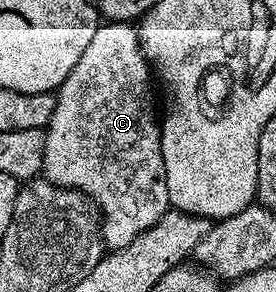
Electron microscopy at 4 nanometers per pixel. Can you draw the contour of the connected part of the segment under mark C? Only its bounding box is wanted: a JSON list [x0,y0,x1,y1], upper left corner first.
[41,22,171,250]

